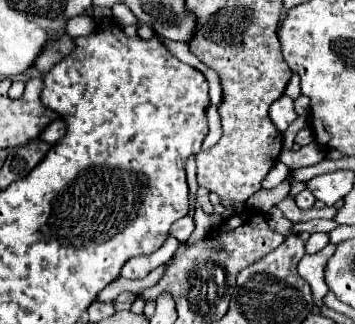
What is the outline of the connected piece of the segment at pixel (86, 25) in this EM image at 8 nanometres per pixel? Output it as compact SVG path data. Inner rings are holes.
M77 17L77 19L69 21L67 31L71 37L87 37L97 31L97 23L93 23L93 19L89 19L89 17Z

